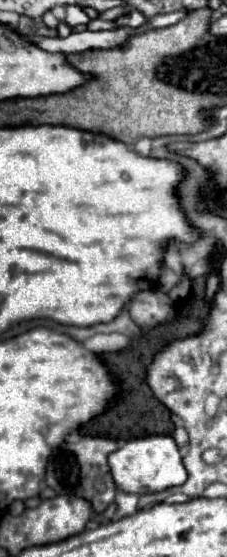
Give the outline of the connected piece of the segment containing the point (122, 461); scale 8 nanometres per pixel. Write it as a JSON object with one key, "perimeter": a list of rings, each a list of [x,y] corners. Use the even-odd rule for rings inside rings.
{"perimeter":[[[149,435],[139,439],[129,439],[123,449],[109,455],[109,467],[113,481],[119,489],[127,493],[155,493],[169,487],[183,485],[187,481],[187,471],[181,461],[179,447],[171,435]]]}

